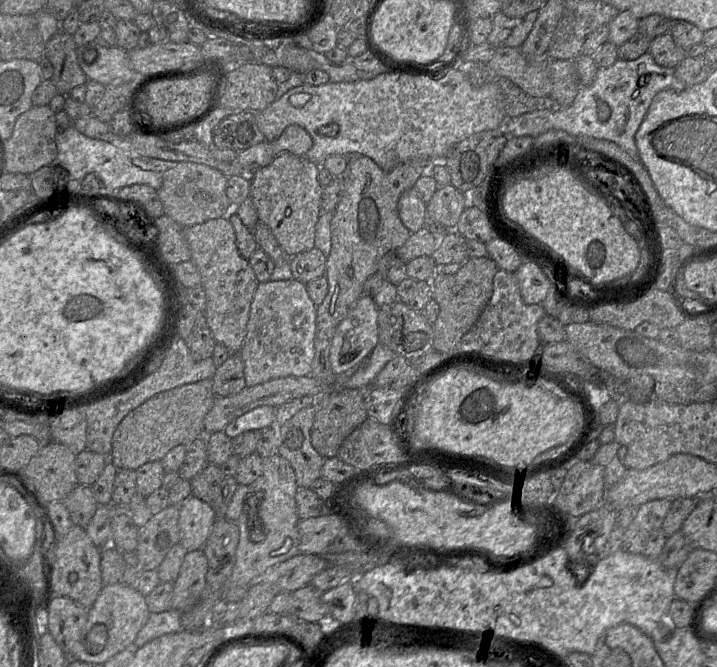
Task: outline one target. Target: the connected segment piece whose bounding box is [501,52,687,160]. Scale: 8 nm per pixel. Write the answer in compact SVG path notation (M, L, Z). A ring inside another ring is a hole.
M650 53L636 60L618 59L612 66L599 68L590 86L580 86L573 103L559 111L538 109L515 118L507 118L503 130L509 137L536 137L549 130L563 130L572 136L588 136L616 143L634 160L639 160L635 135L643 122L654 96L665 89L684 90L686 85L674 74L674 69L657 64ZM601 100L609 106L610 117L601 121L597 106Z

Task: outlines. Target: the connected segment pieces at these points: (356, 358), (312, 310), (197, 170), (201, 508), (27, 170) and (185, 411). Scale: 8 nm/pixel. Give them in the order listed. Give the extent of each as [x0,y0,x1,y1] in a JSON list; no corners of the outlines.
[[330,295,379,375],[238,278,317,387],[157,162,233,227],[179,495,215,552],[4,105,57,175],[109,379,215,470]]

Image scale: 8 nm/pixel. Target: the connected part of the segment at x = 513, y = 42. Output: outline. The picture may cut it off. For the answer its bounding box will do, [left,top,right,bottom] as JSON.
[487,11,538,48]

